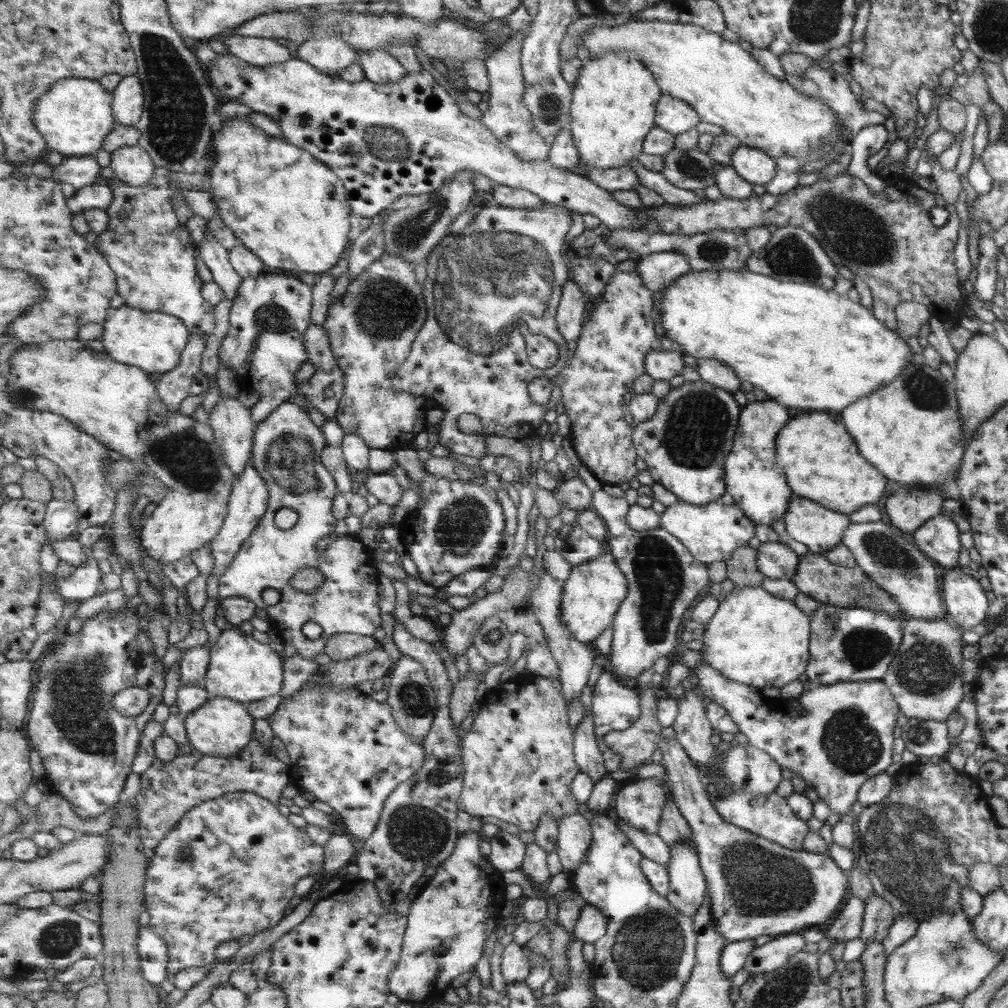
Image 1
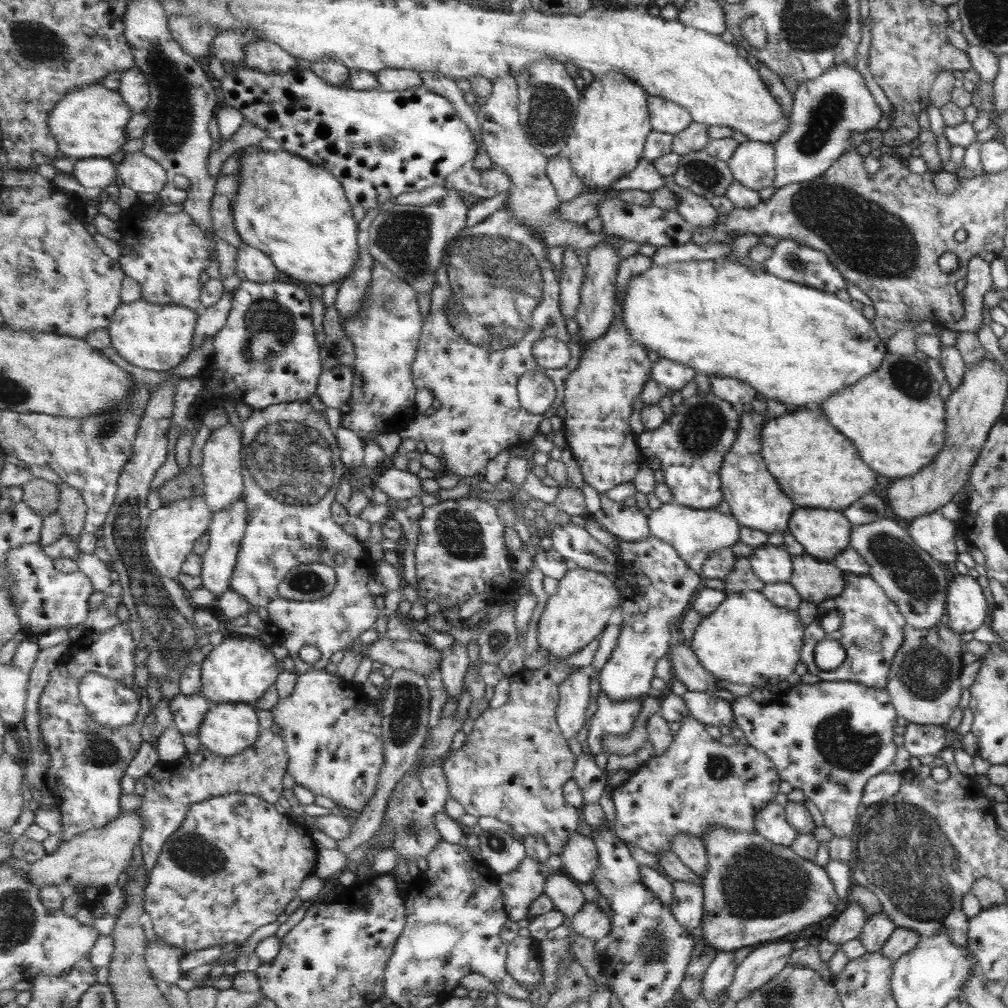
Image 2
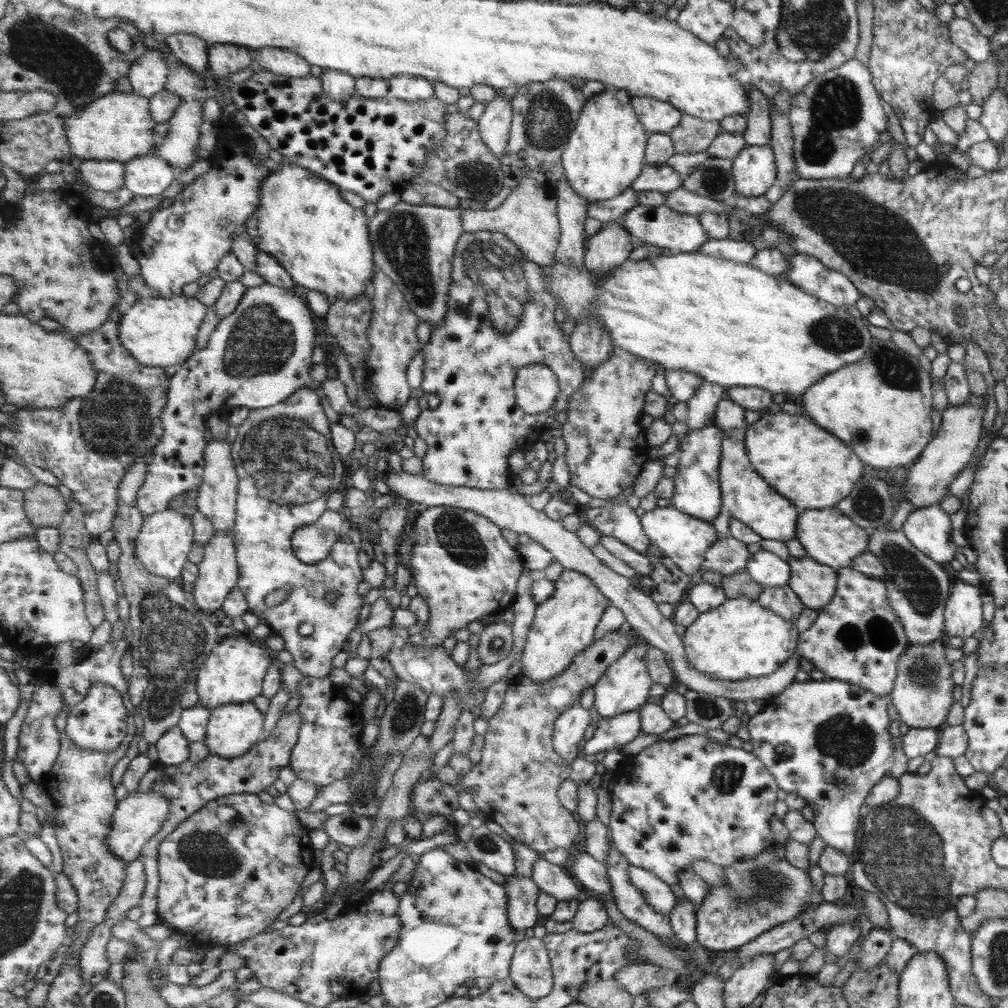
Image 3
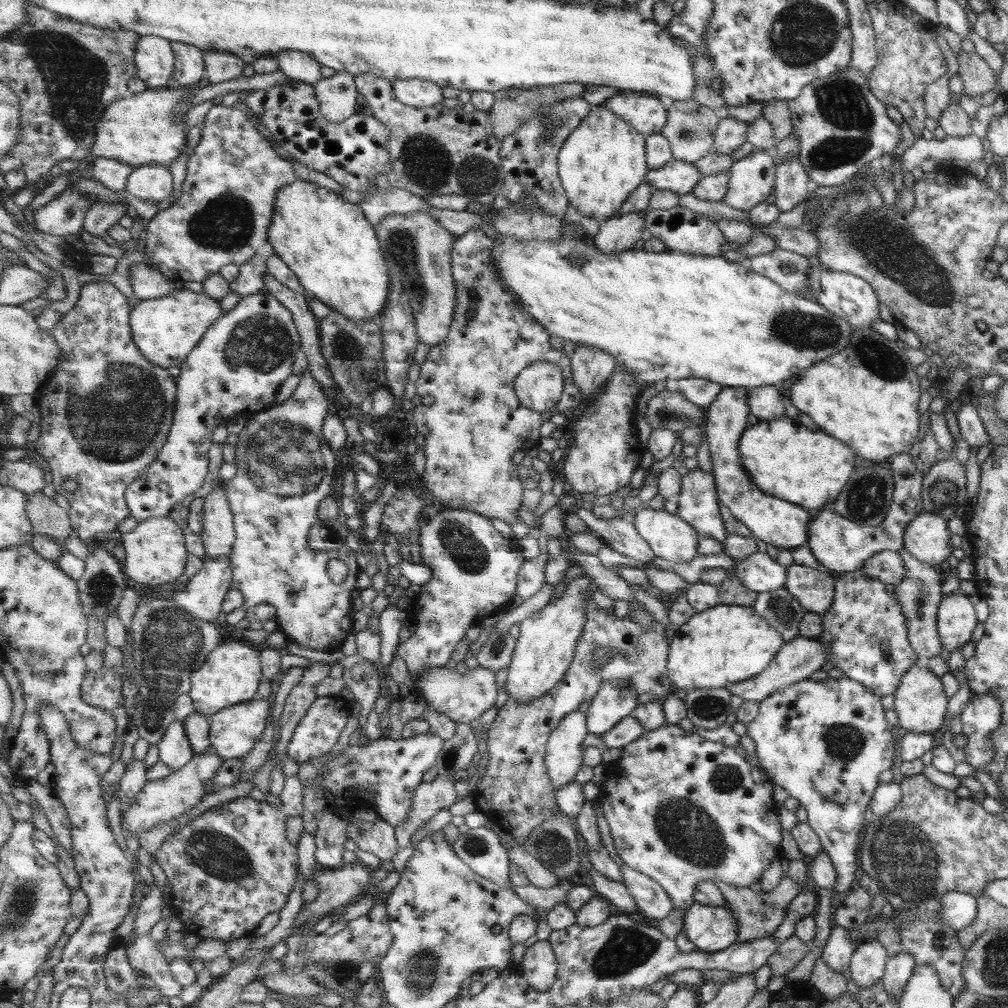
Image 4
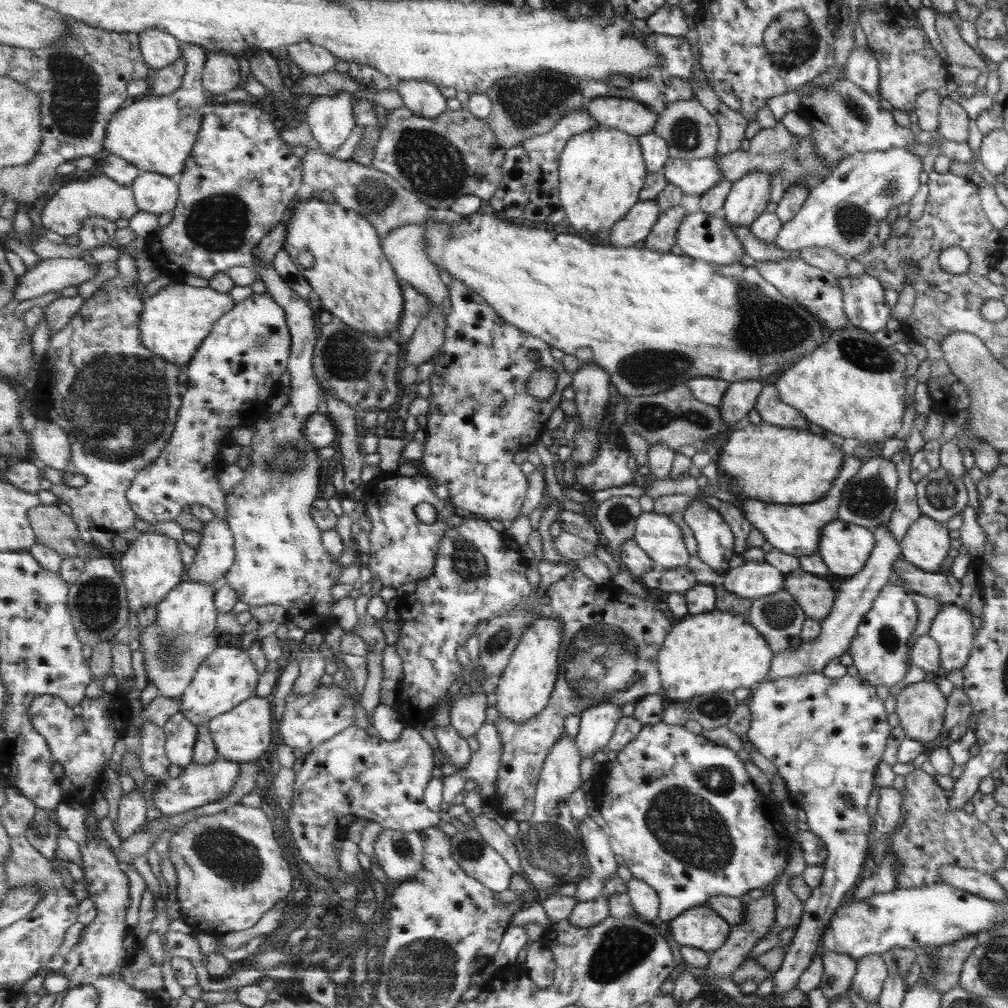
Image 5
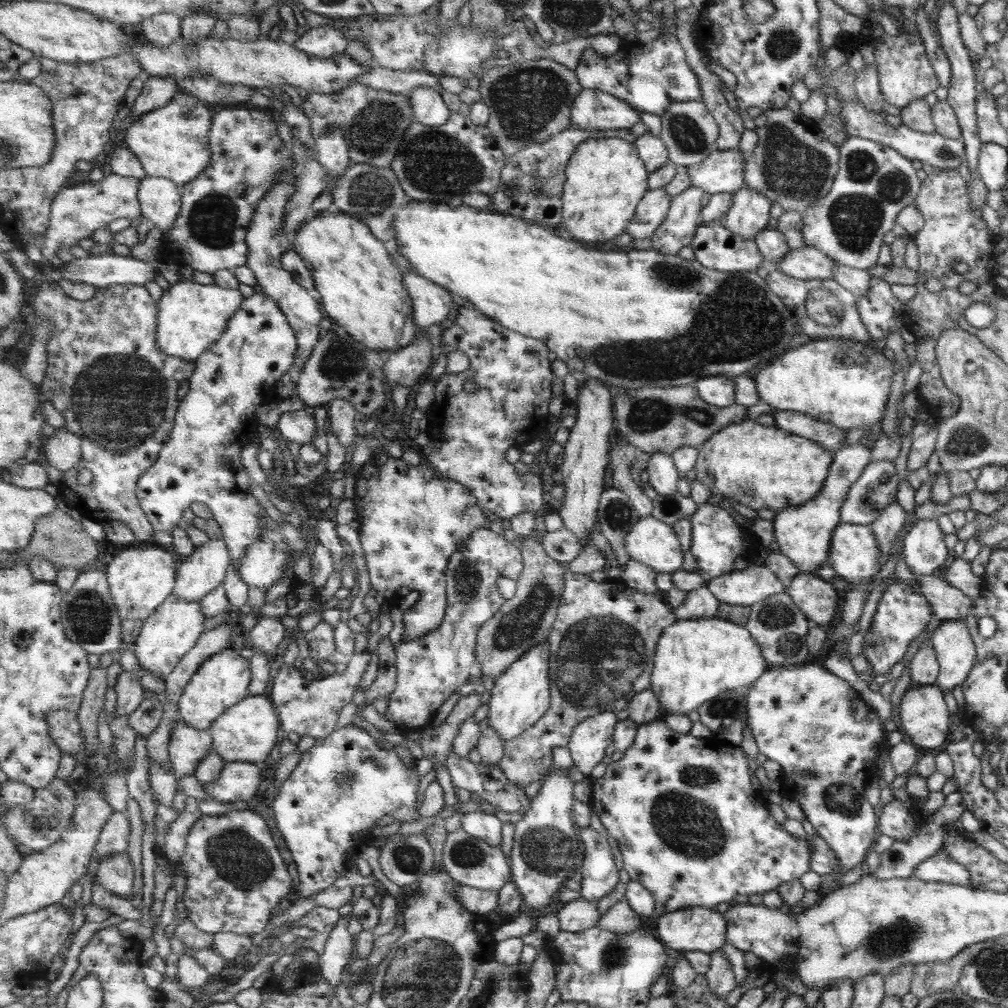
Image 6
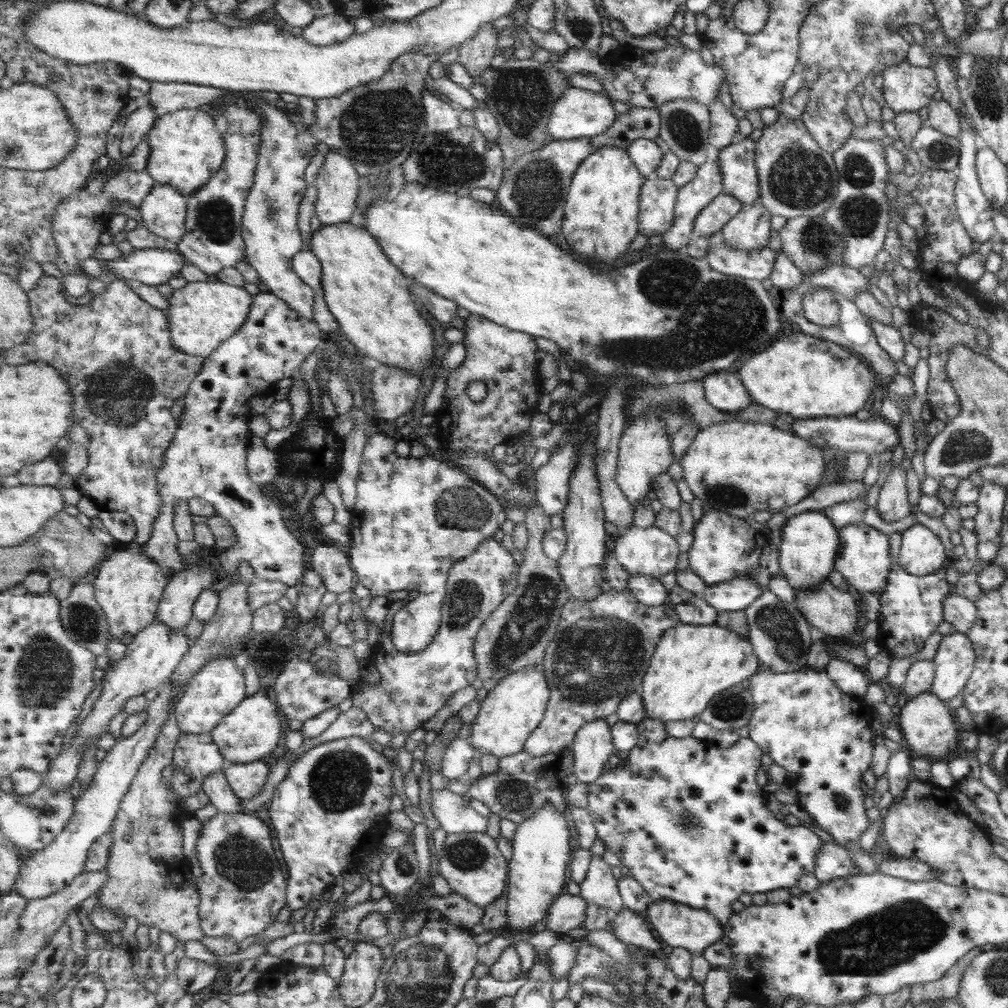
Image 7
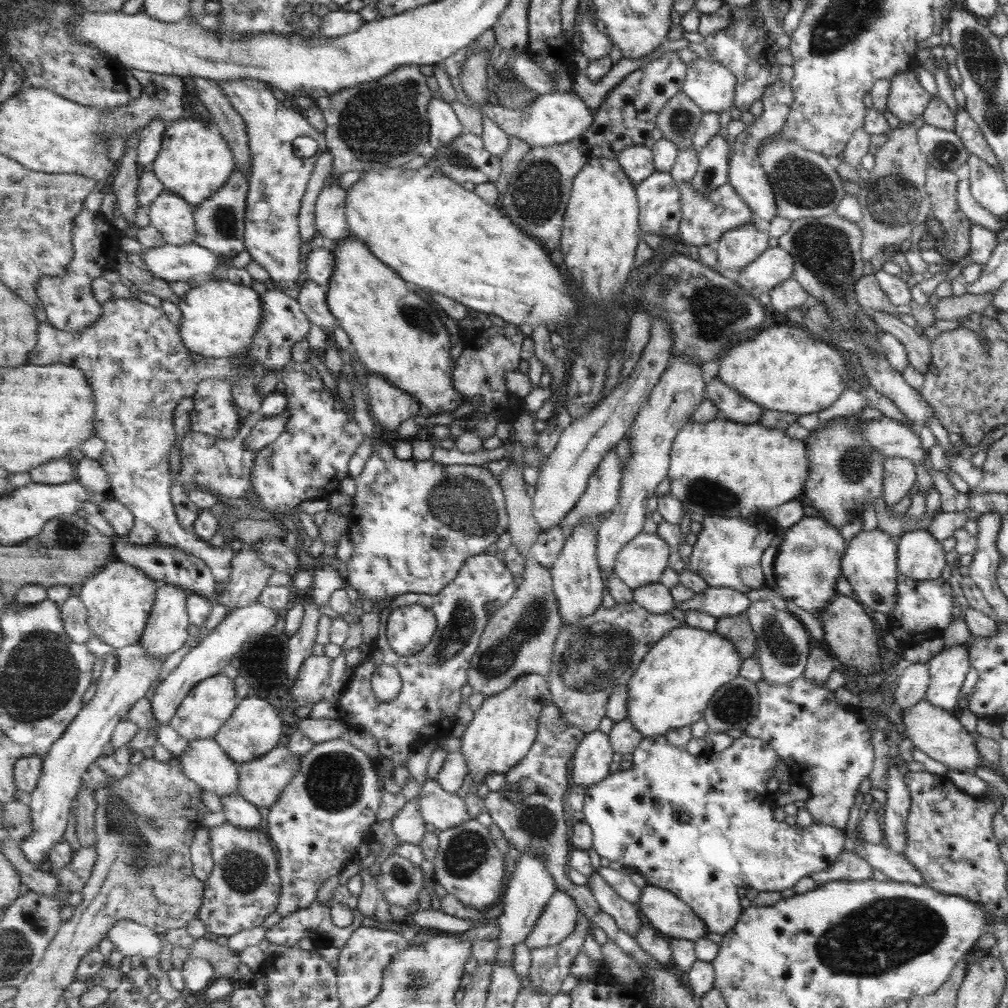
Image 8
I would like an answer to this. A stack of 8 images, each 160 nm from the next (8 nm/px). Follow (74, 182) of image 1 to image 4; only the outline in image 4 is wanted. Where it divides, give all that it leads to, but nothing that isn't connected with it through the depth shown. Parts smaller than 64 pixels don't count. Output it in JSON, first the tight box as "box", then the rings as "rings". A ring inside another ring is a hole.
{"box":[92,157,134,191],"rings":[[[96,157],[92,165],[92,178],[113,191],[126,190],[134,170],[132,165],[114,158]]]}

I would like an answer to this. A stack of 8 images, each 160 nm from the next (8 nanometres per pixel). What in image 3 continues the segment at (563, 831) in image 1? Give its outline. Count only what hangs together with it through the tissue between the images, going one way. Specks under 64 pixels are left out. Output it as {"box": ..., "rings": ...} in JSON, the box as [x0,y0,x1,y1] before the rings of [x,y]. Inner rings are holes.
{"box":[572,850,614,899],"rings":[[[586,850],[575,855],[572,864],[574,876],[592,896],[610,894],[614,899],[608,868],[604,862],[591,856]]]}

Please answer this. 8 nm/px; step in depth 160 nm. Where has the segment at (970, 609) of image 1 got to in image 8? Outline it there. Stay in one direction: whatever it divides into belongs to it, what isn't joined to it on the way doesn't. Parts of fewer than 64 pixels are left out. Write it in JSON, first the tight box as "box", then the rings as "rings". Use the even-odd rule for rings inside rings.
{"box":[924,646,970,712],"rings":[[[945,646],[927,662],[927,666],[930,677],[924,700],[951,712],[958,702],[957,694],[970,666],[965,646]]]}

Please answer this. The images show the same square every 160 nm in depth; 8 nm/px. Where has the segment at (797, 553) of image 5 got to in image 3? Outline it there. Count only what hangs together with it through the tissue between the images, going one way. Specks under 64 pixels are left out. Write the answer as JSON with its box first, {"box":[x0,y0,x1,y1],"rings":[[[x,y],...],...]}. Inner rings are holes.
{"box":[713,398,800,543],"rings":[[[723,398],[717,403],[713,424],[722,432],[721,460],[720,460],[720,487],[722,504],[727,514],[735,520],[744,523],[760,539],[775,540],[782,543],[795,540],[795,524],[800,510],[793,506],[783,496],[775,494],[773,488],[751,468],[747,450],[743,446],[748,424],[743,419],[744,409]]]}

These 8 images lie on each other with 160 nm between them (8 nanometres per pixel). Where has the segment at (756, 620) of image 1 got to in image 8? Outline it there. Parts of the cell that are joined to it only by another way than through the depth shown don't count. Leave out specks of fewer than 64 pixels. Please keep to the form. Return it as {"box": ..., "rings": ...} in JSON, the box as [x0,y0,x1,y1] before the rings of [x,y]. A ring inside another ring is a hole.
{"box":[628,625,742,736],"rings":[[[685,625],[670,630],[660,642],[653,647],[649,655],[643,659],[638,671],[632,676],[630,699],[628,702],[628,719],[644,736],[665,735],[670,730],[691,726],[693,722],[704,716],[705,705],[721,685],[725,685],[738,676],[742,664],[741,658],[728,639],[714,631],[706,631]]]}

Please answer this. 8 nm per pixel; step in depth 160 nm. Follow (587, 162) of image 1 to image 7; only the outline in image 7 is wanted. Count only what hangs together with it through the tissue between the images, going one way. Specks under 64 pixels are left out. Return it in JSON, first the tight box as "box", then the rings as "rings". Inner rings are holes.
{"box":[562,147,646,264],"rings":[[[603,147],[585,159],[575,174],[568,201],[564,210],[564,226],[562,234],[569,240],[573,250],[581,256],[595,258],[603,264],[613,264],[617,258],[627,254],[631,243],[640,233],[640,196],[646,178],[637,170],[628,150],[617,147]]]}

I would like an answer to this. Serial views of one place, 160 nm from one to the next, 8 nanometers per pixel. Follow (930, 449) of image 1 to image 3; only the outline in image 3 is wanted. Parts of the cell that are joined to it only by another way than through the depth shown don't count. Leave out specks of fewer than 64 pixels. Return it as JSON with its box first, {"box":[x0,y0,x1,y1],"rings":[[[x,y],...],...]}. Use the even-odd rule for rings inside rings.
{"box":[801,338,932,470],"rings":[[[873,338],[870,350],[865,351],[863,358],[822,376],[805,390],[801,402],[804,414],[817,426],[845,442],[861,462],[879,470],[890,466],[908,467],[932,437],[932,420],[928,416],[932,409],[929,373],[919,366],[915,357],[910,357],[891,341]]]}

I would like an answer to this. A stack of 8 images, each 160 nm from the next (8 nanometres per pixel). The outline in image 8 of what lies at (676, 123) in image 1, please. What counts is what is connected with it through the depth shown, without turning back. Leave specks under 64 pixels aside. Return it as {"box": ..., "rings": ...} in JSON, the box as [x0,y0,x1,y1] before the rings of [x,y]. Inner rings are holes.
{"box":[481,90,596,148],"rings":[[[575,90],[537,96],[535,101],[525,109],[507,109],[487,102],[487,104],[483,104],[481,114],[483,117],[495,120],[509,136],[522,138],[532,148],[565,144],[574,138],[580,137],[596,121],[596,114],[591,112],[591,108],[581,100],[581,96]]]}

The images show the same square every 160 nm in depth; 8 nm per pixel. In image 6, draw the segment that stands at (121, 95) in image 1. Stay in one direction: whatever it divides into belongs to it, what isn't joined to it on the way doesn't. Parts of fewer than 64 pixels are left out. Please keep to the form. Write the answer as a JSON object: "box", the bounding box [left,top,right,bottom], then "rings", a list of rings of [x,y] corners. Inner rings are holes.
{"box":[138,12,183,47],"rings":[[[160,12],[138,27],[140,33],[157,47],[167,47],[182,36],[183,18],[172,12]]]}

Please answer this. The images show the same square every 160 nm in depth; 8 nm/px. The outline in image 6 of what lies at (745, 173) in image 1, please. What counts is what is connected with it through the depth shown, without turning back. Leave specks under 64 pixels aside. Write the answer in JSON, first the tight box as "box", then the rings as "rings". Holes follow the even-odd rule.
{"box":[721,185,770,240],"rings":[[[745,185],[732,194],[732,205],[721,223],[743,240],[752,240],[769,222],[769,209],[770,202],[767,198]]]}

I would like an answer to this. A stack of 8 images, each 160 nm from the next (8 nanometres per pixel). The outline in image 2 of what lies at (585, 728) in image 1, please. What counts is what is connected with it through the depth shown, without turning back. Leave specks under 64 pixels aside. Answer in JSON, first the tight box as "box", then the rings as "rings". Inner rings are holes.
{"box":[574,752,609,804],"rings":[[[591,752],[581,753],[576,757],[574,778],[583,792],[584,804],[598,803],[605,794],[609,776],[605,769],[597,766],[595,755]]]}

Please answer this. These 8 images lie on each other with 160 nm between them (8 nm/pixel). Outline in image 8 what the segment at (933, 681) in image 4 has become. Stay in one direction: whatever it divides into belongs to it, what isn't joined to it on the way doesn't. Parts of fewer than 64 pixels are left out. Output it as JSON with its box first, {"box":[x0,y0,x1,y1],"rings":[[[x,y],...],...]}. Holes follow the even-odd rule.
{"box":[900,700,980,772],"rings":[[[920,700],[900,713],[904,736],[909,738],[912,746],[932,758],[940,767],[945,766],[945,769],[965,772],[965,770],[980,766],[980,754],[974,746],[971,734],[963,729],[958,716],[953,715],[952,712],[944,711],[930,702]]]}

